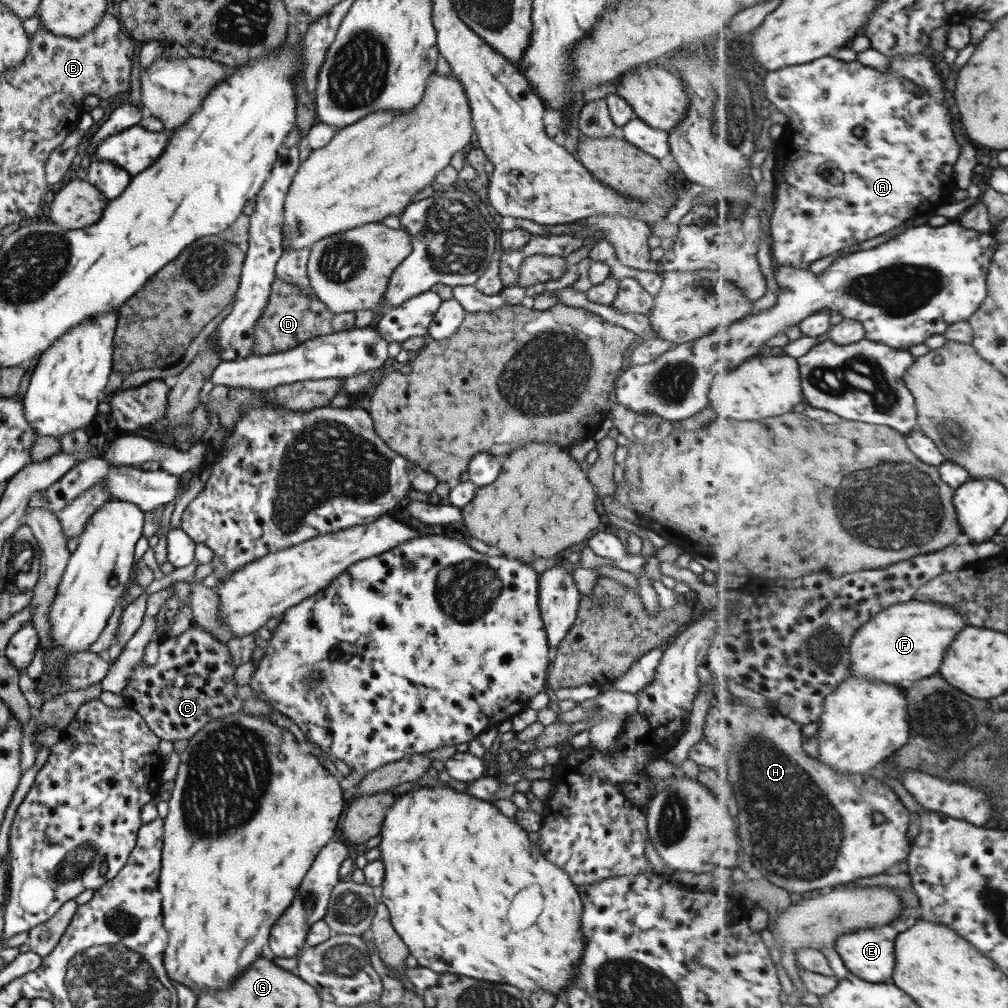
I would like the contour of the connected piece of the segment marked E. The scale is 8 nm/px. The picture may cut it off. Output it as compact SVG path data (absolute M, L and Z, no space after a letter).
M904 910L896 920L885 926L876 926L876 928L860 928L853 933L841 935L835 940L835 950L844 960L845 966L852 975L867 979L869 982L885 983L890 982L894 977L897 956L896 940L902 933L916 925L919 919L911 916L907 910Z

